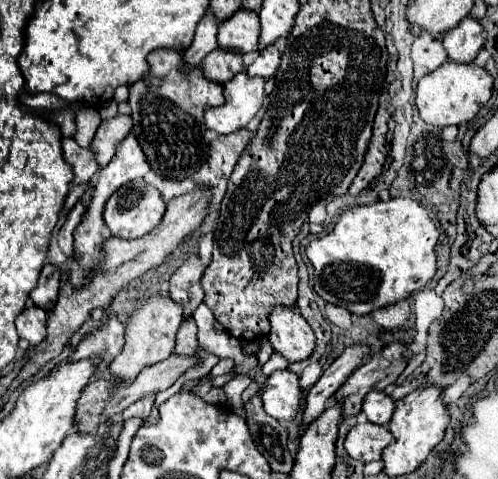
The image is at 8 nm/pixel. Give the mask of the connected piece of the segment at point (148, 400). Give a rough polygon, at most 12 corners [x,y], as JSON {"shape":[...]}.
{"shape":[[155,393],[129,405],[123,415],[147,417]]}

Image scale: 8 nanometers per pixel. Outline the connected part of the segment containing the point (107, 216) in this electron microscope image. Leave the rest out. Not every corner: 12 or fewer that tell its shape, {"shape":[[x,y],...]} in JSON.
{"shape":[[143,179],[103,209],[111,235],[137,239],[159,225],[165,203]]}

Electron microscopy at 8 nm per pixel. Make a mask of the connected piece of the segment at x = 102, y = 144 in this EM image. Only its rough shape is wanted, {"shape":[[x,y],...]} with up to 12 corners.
{"shape":[[131,117],[101,121],[91,143],[99,169],[131,131]]}

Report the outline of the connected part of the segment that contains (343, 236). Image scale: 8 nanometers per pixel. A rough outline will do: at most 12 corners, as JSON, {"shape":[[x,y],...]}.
{"shape":[[413,199],[345,209],[305,253],[353,315],[435,275],[439,231]]}

